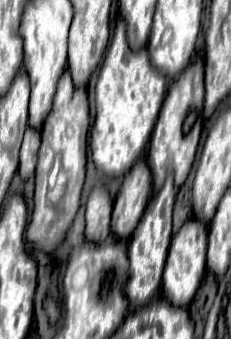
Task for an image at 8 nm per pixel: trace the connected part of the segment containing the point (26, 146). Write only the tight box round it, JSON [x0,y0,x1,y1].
[18,127,40,179]

